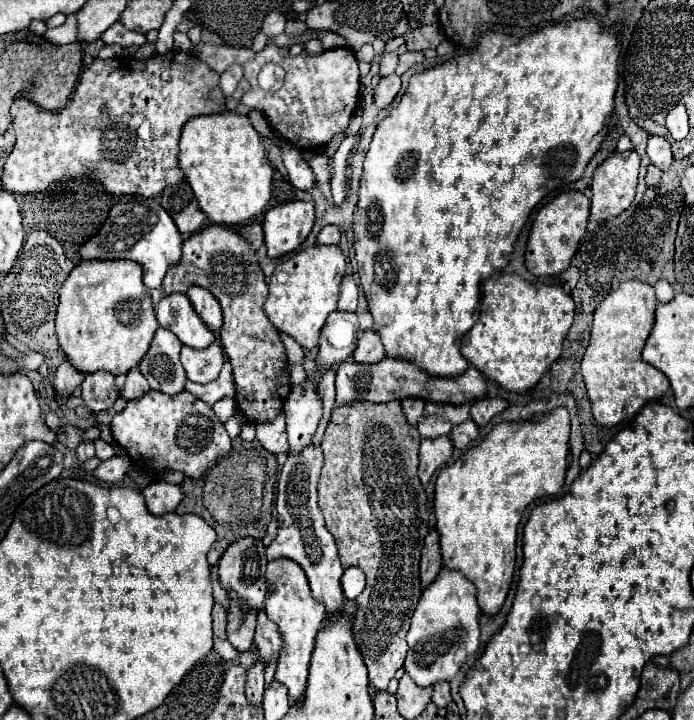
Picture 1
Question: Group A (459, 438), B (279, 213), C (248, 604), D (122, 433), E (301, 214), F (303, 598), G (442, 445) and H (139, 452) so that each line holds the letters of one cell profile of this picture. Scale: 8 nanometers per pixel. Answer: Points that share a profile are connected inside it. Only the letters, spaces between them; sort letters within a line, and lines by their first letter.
A
B E
C
D H
F
G

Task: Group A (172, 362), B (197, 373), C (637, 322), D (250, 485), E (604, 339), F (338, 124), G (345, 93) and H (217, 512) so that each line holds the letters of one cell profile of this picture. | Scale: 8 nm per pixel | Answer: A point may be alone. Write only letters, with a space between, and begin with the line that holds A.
A
B
C E
D H
F G

